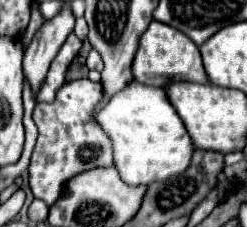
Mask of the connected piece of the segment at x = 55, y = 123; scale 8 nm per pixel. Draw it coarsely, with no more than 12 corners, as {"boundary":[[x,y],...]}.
{"boundary":[[67,82],[39,102],[29,164],[35,198],[53,206],[65,184],[113,166],[93,118],[101,82]]}

